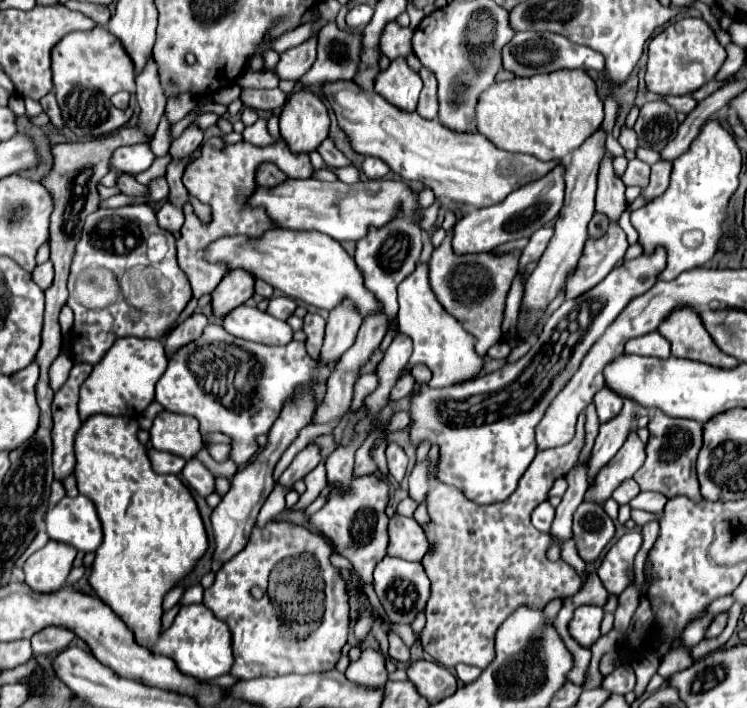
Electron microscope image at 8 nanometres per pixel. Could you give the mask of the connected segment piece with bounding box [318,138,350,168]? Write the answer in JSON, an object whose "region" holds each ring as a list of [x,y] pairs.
{"region":[[[326,138],[326,140],[322,142],[322,146],[320,146],[318,152],[320,152],[320,156],[324,158],[324,162],[330,164],[330,166],[340,168],[340,166],[348,166],[348,164],[350,164],[350,160],[336,148],[336,144],[334,144],[332,138]]]}

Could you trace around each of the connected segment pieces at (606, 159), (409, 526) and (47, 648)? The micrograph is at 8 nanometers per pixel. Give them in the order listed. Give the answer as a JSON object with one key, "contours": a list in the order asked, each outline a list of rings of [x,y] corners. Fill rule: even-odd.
{"contours":[[[[604,152],[598,172],[598,192],[596,192],[596,212],[604,212],[610,220],[618,220],[626,210],[624,200],[624,182],[616,176],[612,166],[612,152]]],[[[394,514],[390,518],[390,544],[388,556],[398,556],[404,560],[420,562],[428,550],[428,540],[424,536],[422,526],[414,518],[406,518],[402,514]]],[[[48,626],[32,636],[32,650],[36,656],[58,654],[58,652],[66,650],[72,640],[74,640],[74,634],[70,630],[58,628],[58,626]]]]}

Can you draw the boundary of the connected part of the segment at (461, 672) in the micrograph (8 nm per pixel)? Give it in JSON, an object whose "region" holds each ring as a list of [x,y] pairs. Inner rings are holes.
{"region":[[[458,664],[458,666],[456,666],[456,676],[458,676],[464,684],[474,682],[480,674],[482,674],[482,670],[476,668],[476,666],[464,666],[464,664]]]}

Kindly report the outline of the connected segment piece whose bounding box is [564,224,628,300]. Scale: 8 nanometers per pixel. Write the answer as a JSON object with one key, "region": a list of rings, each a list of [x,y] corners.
{"region":[[[610,224],[608,232],[600,240],[588,240],[574,274],[566,282],[564,300],[574,300],[600,284],[614,264],[624,258],[626,248],[628,242],[620,224]]]}

